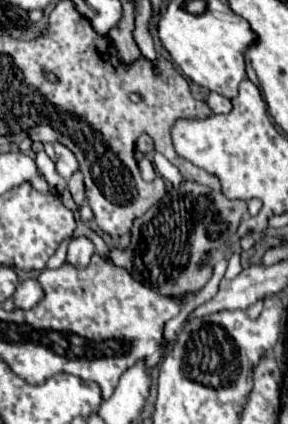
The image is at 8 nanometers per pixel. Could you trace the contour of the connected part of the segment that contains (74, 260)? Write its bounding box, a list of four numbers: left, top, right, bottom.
[68,237,94,269]

